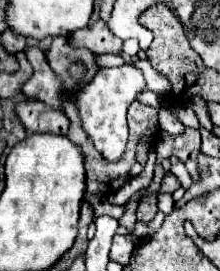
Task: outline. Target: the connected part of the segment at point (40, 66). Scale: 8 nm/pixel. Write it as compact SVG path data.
M27 47L25 55L35 69L33 77L25 83L25 95L35 95L39 101L59 109L61 107L59 105L59 95L57 95L59 79L53 75L51 67L47 65L43 51L39 47Z

